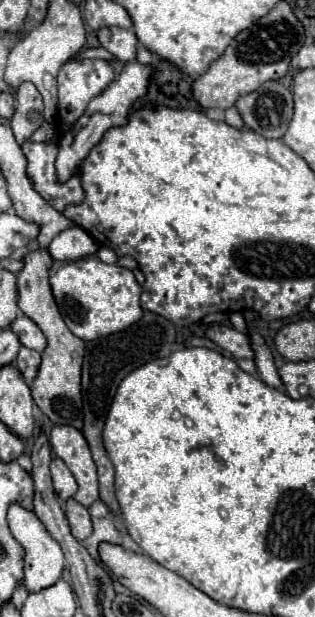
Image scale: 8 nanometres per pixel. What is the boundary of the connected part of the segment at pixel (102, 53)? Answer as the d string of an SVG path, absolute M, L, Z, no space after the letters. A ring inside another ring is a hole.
M98 47L98 49L86 49L86 51L82 51L82 53L78 53L76 57L96 57L96 59L104 59L104 61L112 61L114 59L114 55L112 53L108 53L104 47Z

